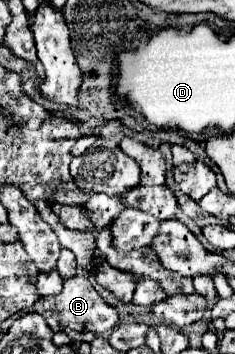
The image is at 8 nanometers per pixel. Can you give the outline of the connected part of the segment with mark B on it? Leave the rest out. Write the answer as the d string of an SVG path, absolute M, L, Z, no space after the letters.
M75 276L65 280L61 294L55 296L55 308L53 306L49 306L49 310L43 308L43 314L49 322L49 328L53 328L53 332L73 328L73 330L93 330L95 334L105 334L111 332L119 322L117 310L97 294L97 290L91 286L87 276Z

